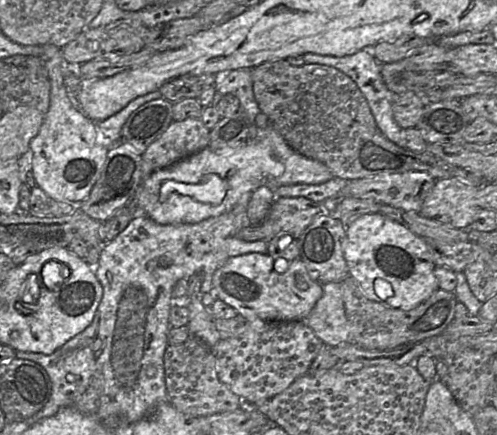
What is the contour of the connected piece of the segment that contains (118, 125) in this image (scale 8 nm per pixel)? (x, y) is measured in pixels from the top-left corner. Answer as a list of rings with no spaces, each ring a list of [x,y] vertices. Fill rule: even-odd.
[[[152,92],[143,96],[139,96],[129,102],[123,109],[109,118],[97,122],[97,143],[110,148],[121,140],[122,128],[135,111],[135,108],[147,103],[152,98]]]

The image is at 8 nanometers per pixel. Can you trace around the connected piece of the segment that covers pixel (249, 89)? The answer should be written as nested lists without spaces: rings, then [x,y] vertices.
[[[252,69],[232,70],[218,78],[213,86],[221,97],[226,94],[236,96],[240,101],[241,110],[249,122],[255,123],[255,117],[261,112],[253,93]]]

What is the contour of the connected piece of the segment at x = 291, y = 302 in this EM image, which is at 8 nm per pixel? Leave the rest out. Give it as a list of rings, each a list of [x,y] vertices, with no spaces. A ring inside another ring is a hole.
[[[260,253],[231,257],[212,275],[212,292],[216,298],[234,308],[238,316],[246,321],[255,319],[265,321],[305,321],[323,294],[322,284],[310,277],[300,259],[290,262],[284,273],[275,271],[274,262],[270,255]]]

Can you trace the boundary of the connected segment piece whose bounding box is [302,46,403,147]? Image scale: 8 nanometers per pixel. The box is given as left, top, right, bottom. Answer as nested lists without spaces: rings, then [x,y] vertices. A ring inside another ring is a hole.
[[[369,46],[352,55],[343,57],[335,57],[328,55],[319,55],[306,53],[302,57],[305,64],[318,64],[333,67],[347,76],[349,76],[358,86],[359,90],[364,95],[375,122],[380,131],[393,143],[403,147],[401,139],[402,128],[396,123],[393,117],[392,105],[394,102],[394,93],[386,86],[381,75],[381,64],[373,57],[374,46]]]

